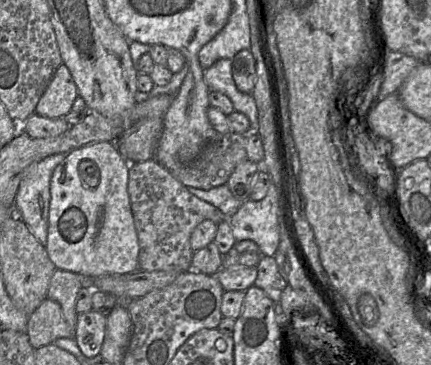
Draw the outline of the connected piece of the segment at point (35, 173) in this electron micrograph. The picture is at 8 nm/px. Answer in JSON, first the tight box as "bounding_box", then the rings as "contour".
{"bounding_box":[16,153,65,246],"contour":[[[57,153],[32,163],[20,181],[16,195],[17,216],[43,246],[46,246],[48,236],[51,177],[65,156]]]}

